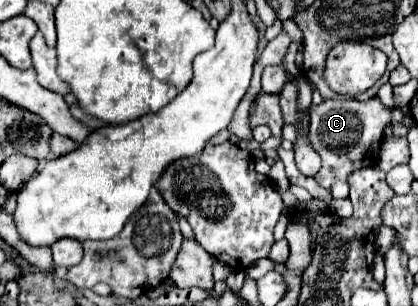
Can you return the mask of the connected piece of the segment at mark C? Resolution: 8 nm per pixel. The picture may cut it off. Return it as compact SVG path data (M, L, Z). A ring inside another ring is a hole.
M348 96L324 100L318 106L310 106L308 142L320 154L322 166L316 174L316 182L329 188L336 180L346 180L354 170L370 166L378 158L378 150L384 138L384 130L390 124L390 108L378 98L358 102Z

